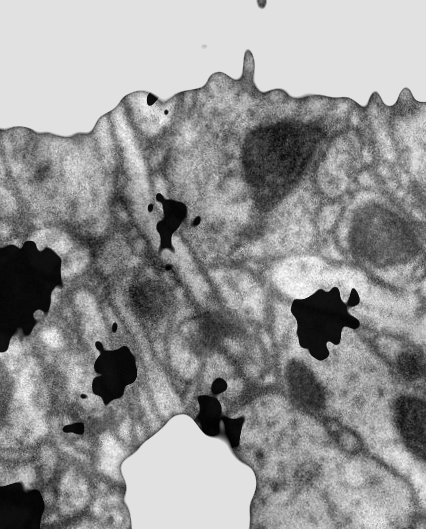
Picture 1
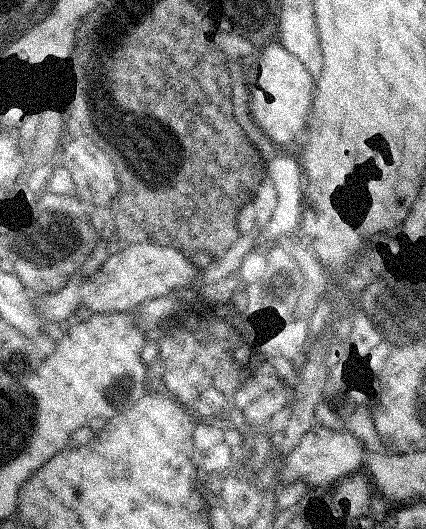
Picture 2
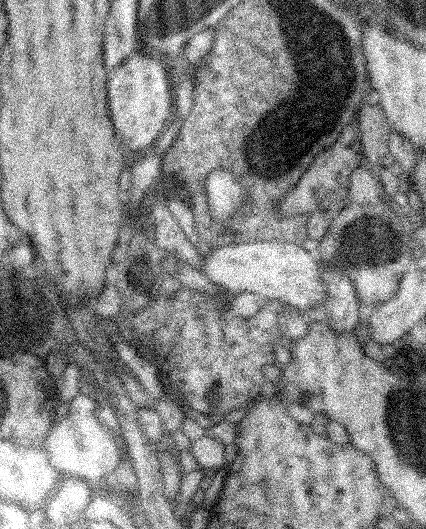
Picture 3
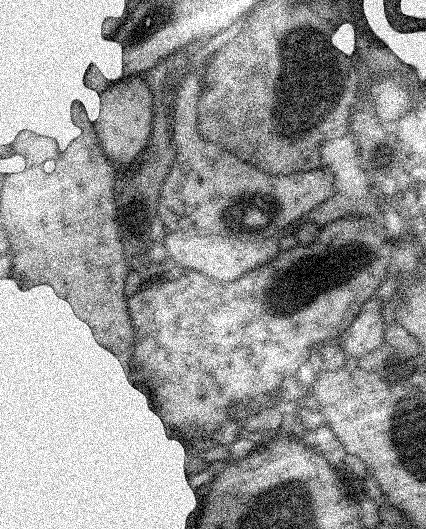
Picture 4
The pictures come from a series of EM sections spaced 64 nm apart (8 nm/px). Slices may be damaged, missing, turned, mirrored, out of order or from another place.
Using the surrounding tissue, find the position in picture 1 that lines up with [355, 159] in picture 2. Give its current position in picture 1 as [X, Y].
[70, 159]

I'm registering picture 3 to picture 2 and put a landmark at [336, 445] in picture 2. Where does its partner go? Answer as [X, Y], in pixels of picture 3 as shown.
[89, 445]

